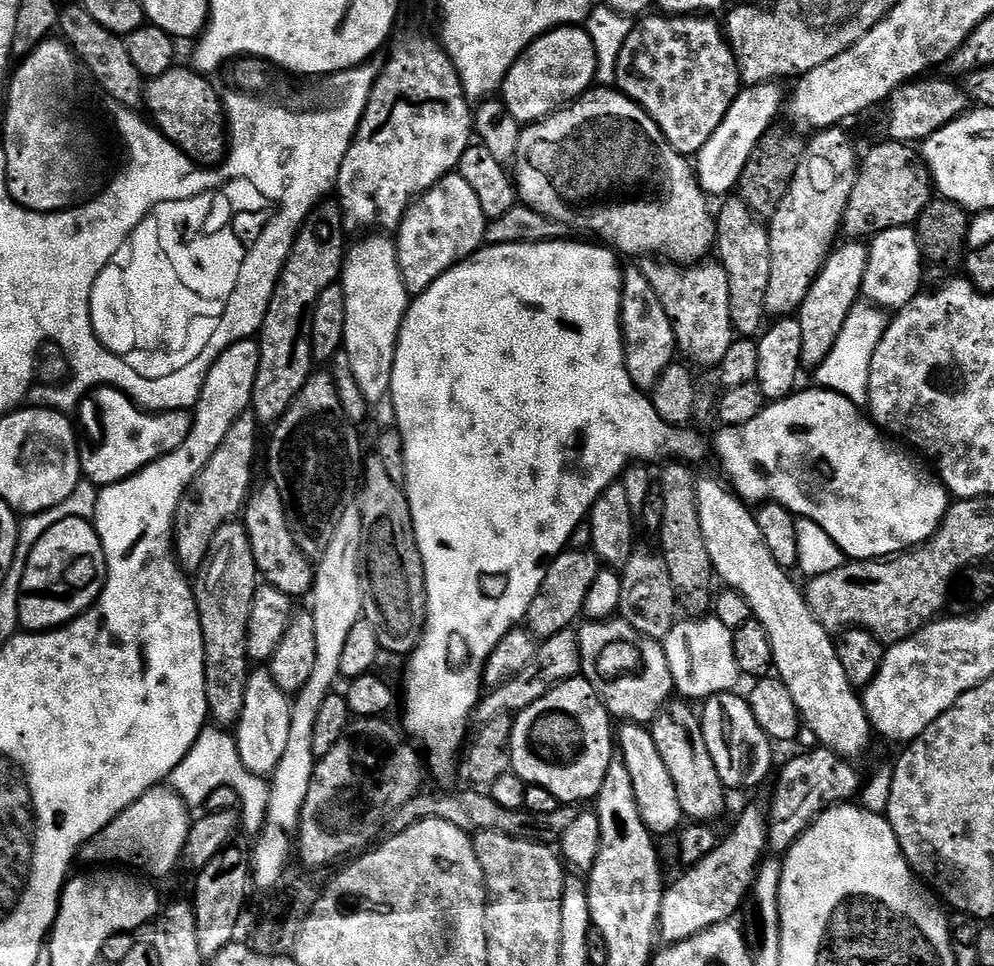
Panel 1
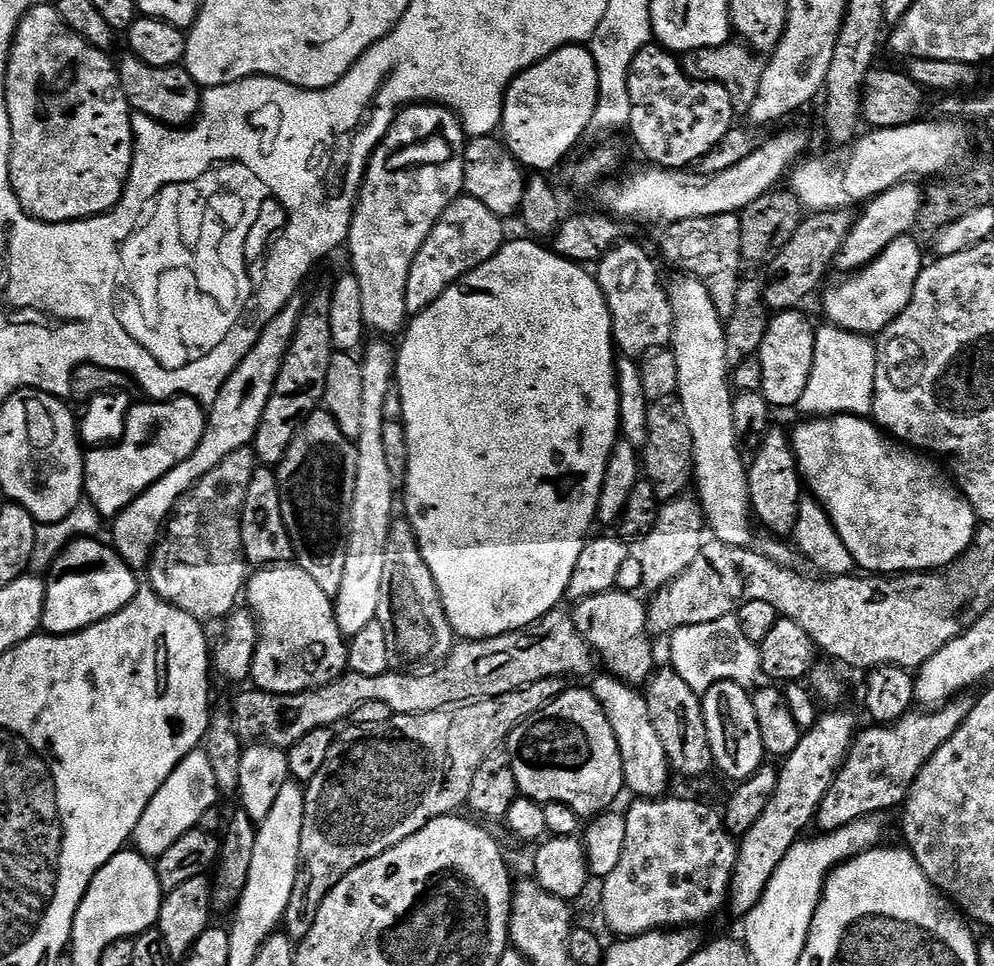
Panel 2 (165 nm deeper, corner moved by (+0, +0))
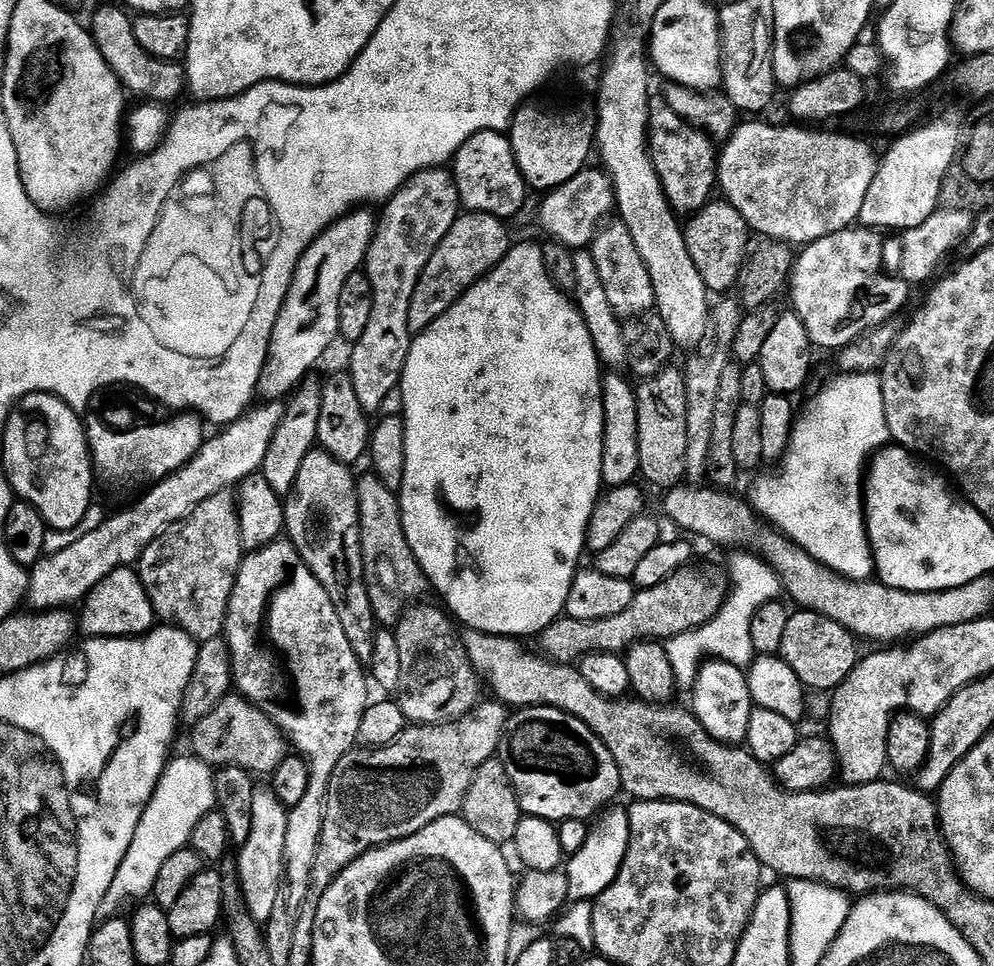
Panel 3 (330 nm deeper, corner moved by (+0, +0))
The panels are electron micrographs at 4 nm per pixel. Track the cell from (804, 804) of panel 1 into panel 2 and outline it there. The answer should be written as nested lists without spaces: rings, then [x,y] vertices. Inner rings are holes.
[[[961,694],[938,708],[913,710],[893,724],[868,726],[872,728],[866,729],[865,732],[857,731],[852,744],[848,747],[848,752],[844,755],[844,763],[830,782],[816,810],[815,827],[820,827],[818,829],[821,833],[832,832],[863,816],[873,815],[875,812],[887,813],[890,808],[899,809],[907,800],[908,792],[912,789],[912,784],[916,781],[922,766],[956,733],[958,726],[968,717],[974,703],[973,697],[970,697],[971,695]]]

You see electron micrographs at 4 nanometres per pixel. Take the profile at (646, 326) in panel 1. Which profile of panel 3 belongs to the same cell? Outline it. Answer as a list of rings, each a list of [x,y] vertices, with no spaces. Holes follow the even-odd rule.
[[[622,222],[615,223],[597,231],[590,251],[594,266],[598,266],[598,278],[602,278],[602,287],[606,290],[610,310],[614,310],[621,321],[627,322],[649,315],[656,307],[656,295],[654,284],[650,282],[650,270],[646,270],[646,262],[642,262],[642,254],[638,254],[638,246],[634,246],[630,230]]]

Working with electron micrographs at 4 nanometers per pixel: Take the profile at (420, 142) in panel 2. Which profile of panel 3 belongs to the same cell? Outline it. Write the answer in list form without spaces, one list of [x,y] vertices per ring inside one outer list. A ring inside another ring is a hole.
[[[437,166],[415,172],[383,205],[384,213],[379,213],[376,231],[372,234],[366,257],[366,275],[372,287],[370,322],[366,322],[362,338],[351,345],[352,361],[346,365],[358,402],[362,402],[369,414],[379,413],[384,399],[399,389],[408,348],[414,339],[408,331],[410,298],[414,298],[426,262],[430,262],[434,250],[462,212],[453,173],[444,171],[448,170]]]

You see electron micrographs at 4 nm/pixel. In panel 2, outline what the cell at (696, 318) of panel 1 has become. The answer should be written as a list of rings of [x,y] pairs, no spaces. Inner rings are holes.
[[[739,215],[718,216],[710,220],[679,220],[667,229],[668,237],[664,240],[664,256],[679,271],[684,274],[691,274],[704,281],[712,291],[712,301],[716,304],[716,309],[722,314],[732,311],[732,301],[734,299],[733,289],[737,287],[738,275],[732,267],[736,263],[741,263],[740,254],[740,218]]]

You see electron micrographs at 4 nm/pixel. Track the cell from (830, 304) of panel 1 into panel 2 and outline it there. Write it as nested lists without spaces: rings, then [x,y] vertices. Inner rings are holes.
[[[919,183],[895,184],[893,188],[887,188],[863,205],[864,213],[855,217],[850,234],[846,234],[846,242],[842,242],[842,250],[835,258],[837,269],[840,267],[844,274],[859,272],[870,262],[874,262],[874,258],[878,258],[878,254],[882,254],[882,250],[886,250],[890,242],[894,242],[899,236],[909,235],[916,228],[922,199],[921,185],[916,184]]]

